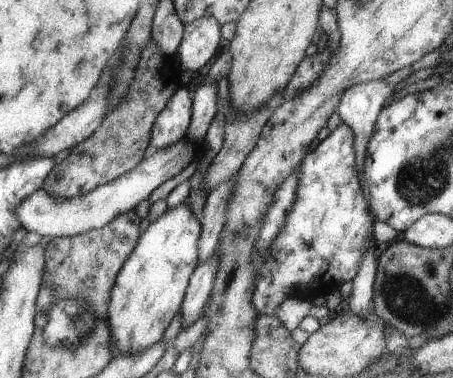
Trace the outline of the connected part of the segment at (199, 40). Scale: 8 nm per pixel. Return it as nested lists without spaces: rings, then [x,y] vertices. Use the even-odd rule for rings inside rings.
[[[213,16],[200,18],[184,26],[176,57],[181,59],[181,66],[184,66],[185,70],[194,73],[215,58],[219,44],[221,44],[220,22]]]

